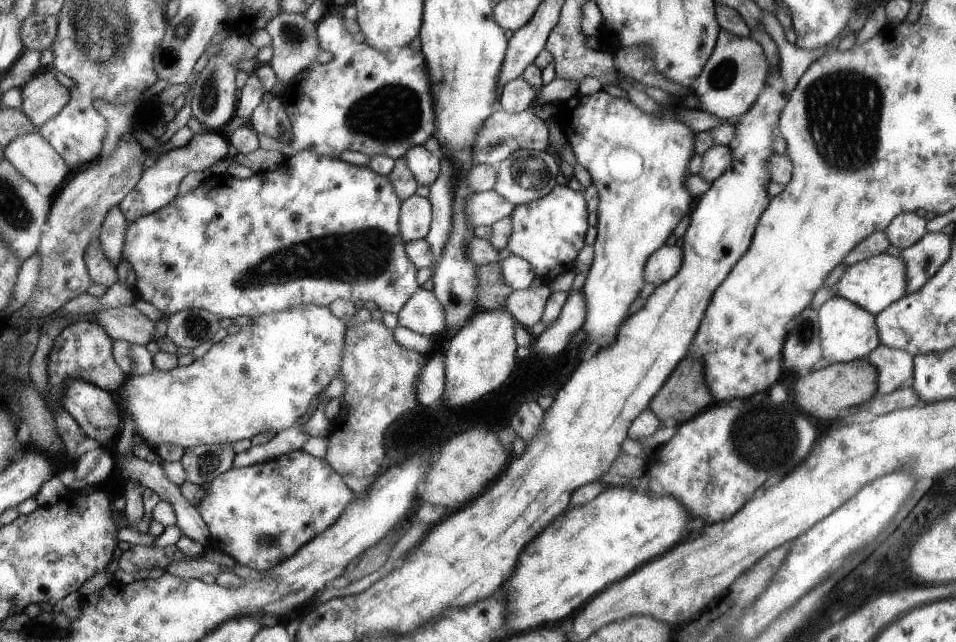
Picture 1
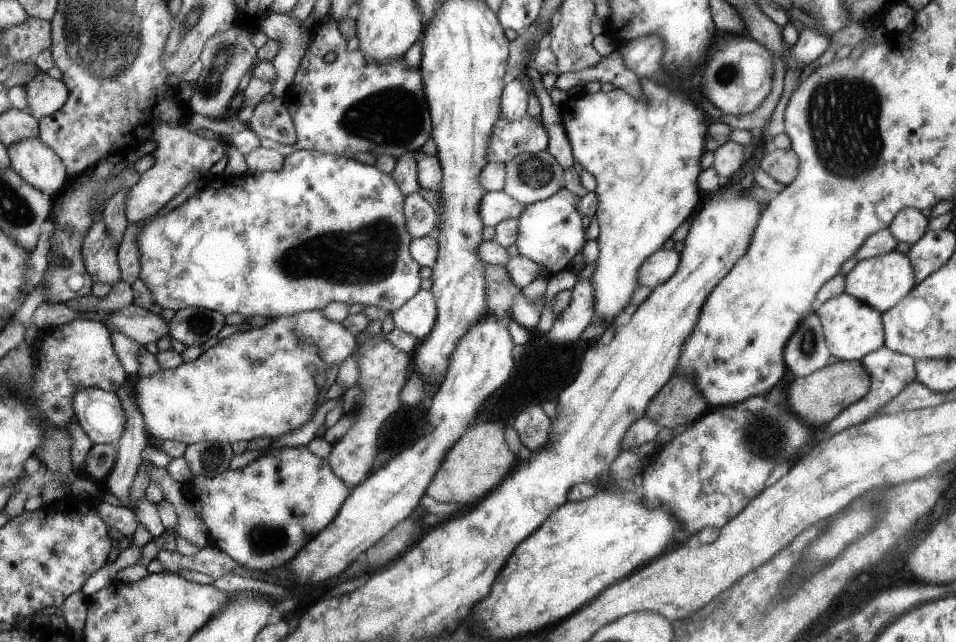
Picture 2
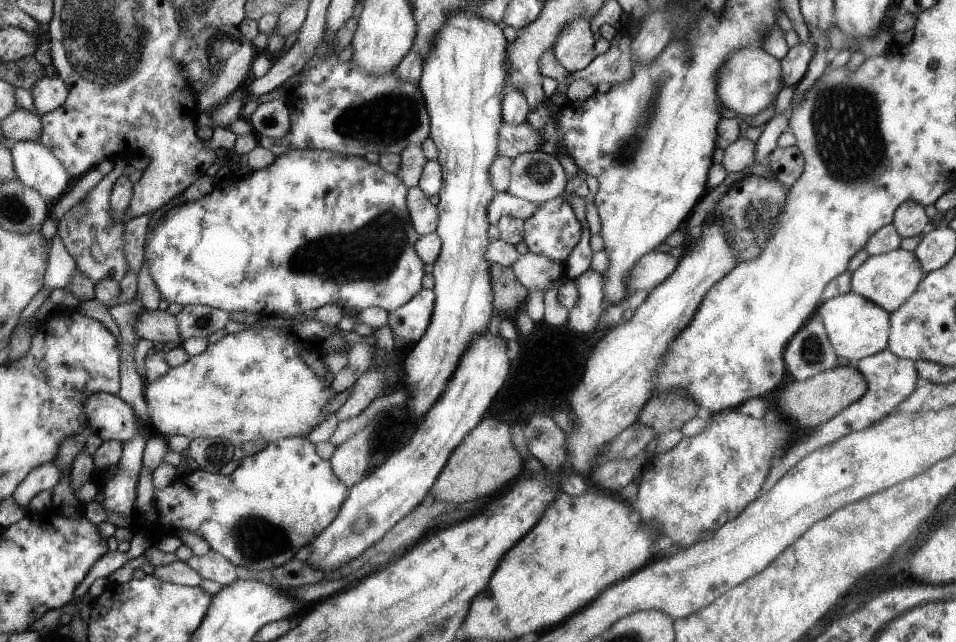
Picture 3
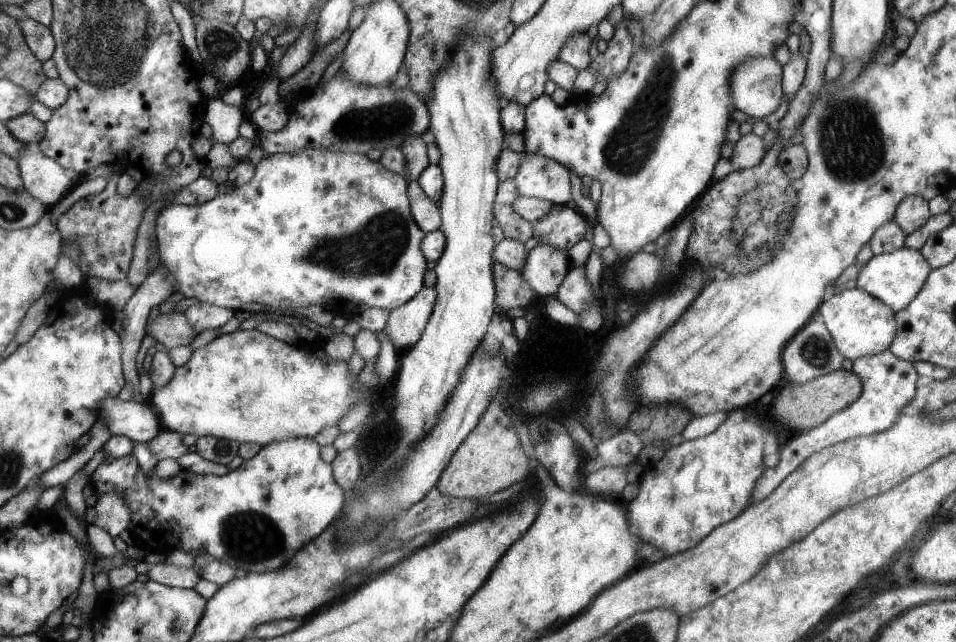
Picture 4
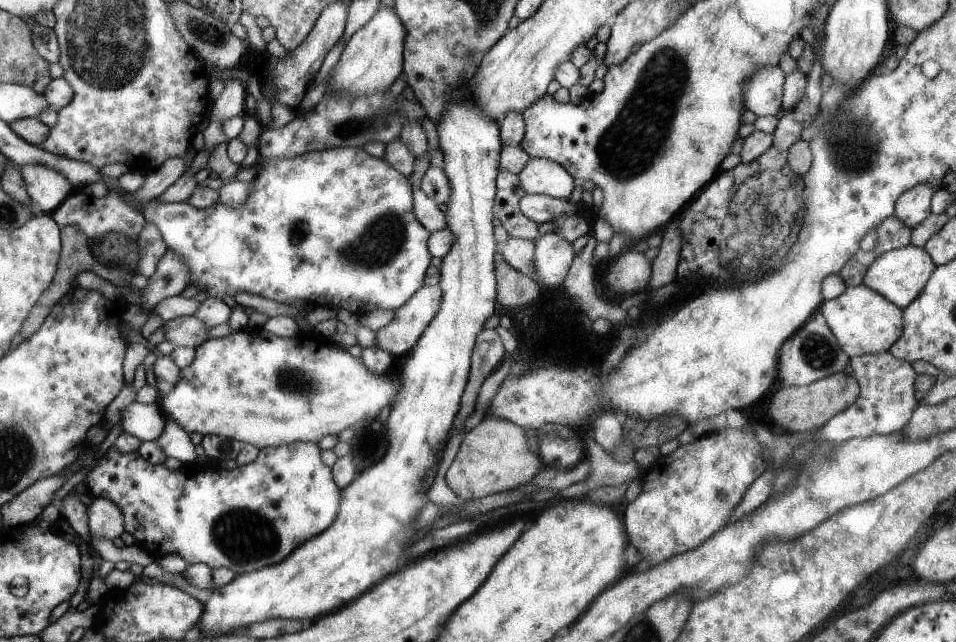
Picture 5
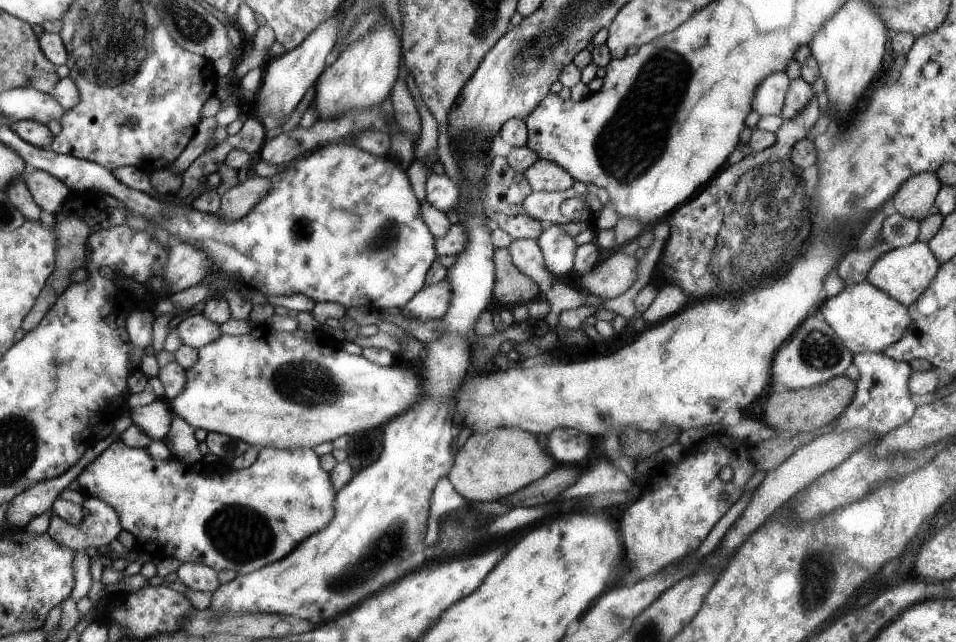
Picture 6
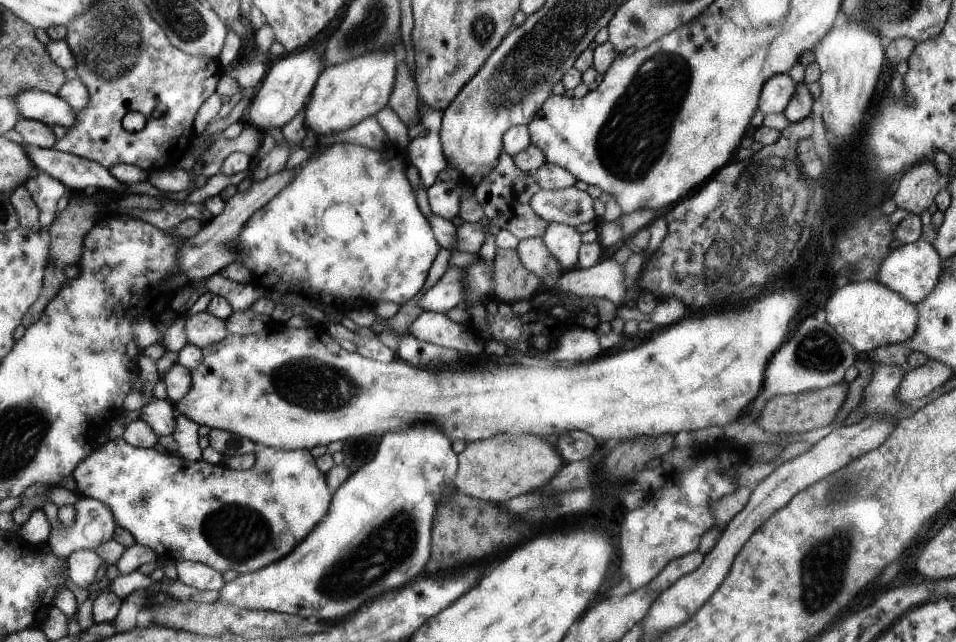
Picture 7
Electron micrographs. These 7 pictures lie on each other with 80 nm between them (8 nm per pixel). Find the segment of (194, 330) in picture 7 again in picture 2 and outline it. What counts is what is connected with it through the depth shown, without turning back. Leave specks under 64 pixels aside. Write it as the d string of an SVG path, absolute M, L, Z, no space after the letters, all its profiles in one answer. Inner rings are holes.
M134 303L120 311L108 313L108 324L114 330L128 336L145 346L149 342L157 342L163 336L170 336L170 323L159 314L153 314L147 308Z

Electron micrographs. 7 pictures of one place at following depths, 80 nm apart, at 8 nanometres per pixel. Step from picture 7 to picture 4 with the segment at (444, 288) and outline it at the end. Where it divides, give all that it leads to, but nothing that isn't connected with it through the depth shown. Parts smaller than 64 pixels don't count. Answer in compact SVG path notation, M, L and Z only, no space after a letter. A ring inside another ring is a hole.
M423 286L423 290L419 290L410 301L388 312L387 324L382 331L395 350L411 349L421 337L433 311L435 298L434 288Z

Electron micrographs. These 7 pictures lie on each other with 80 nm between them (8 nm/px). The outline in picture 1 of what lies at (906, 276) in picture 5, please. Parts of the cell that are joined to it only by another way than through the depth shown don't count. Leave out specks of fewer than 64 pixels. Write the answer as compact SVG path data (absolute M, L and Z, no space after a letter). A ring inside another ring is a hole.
M879 253L857 261L848 266L841 278L836 281L838 297L846 298L857 306L863 307L876 315L881 313L887 306L901 298L905 293L905 269L903 261L899 257Z

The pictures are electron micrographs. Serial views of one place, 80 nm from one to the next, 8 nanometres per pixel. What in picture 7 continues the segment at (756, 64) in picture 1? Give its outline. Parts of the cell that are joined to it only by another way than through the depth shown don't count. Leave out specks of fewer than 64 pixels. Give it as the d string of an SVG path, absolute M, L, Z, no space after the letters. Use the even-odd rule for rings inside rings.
M787 73L774 74L761 88L758 109L764 115L781 113L794 95L796 84Z

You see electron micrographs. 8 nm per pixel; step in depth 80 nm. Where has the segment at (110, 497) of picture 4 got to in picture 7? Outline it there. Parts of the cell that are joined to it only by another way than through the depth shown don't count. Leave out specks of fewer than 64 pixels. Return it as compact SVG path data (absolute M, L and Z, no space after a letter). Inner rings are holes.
M81 496L73 506L77 509L77 518L75 524L67 529L60 523L58 517L60 506L47 500L43 506L43 510L48 516L49 522L52 526L50 539L48 540L48 543L50 544L49 547L53 550L53 554L59 558L59 564L61 564L61 568L63 568L65 574L67 574L67 582L65 582L64 585L75 592L75 596L77 596L77 604L80 606L87 599L86 597L89 594L89 590L78 587L73 580L68 577L68 556L77 549L96 549L100 544L110 541L111 538L115 536L115 530L117 530L118 524L115 518L115 513L109 508L109 506L107 506L106 502L101 502L90 496Z

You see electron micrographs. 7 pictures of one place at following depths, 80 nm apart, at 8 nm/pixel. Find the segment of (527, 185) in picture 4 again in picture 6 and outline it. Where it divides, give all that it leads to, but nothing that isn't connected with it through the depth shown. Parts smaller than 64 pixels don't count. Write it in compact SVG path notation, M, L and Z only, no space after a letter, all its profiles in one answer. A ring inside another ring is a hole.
M543 159L537 160L523 174L532 191L562 191L574 182L564 168Z

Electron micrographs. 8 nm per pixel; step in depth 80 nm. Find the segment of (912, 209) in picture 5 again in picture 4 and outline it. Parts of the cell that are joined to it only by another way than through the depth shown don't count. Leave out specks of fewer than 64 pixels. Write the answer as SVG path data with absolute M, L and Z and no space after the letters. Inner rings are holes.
M907 195L898 202L893 220L906 235L917 230L930 217L927 202L921 195Z

